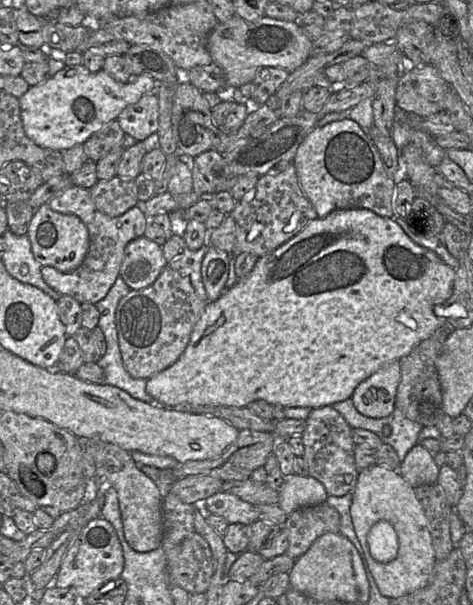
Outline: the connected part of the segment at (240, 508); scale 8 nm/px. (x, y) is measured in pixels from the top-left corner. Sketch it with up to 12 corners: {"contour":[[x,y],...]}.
{"contour":[[224,491],[205,499],[206,513],[229,524],[258,520],[254,505]]}

